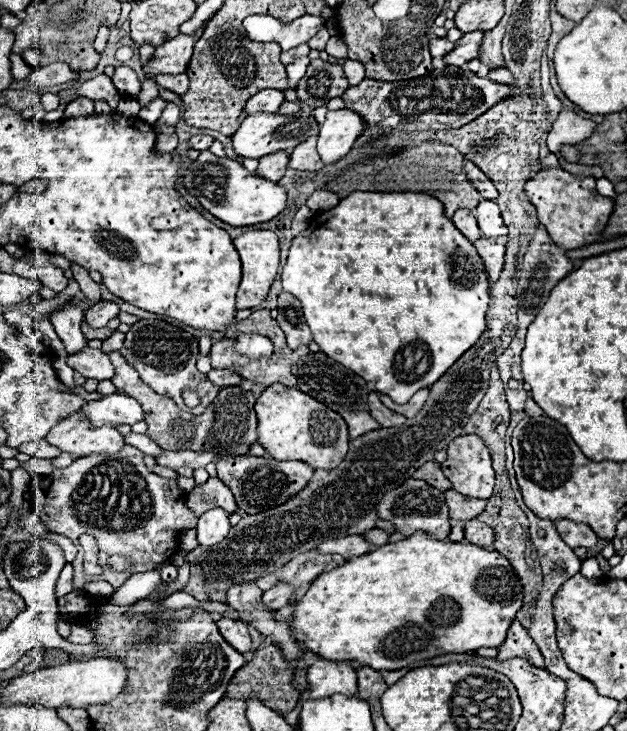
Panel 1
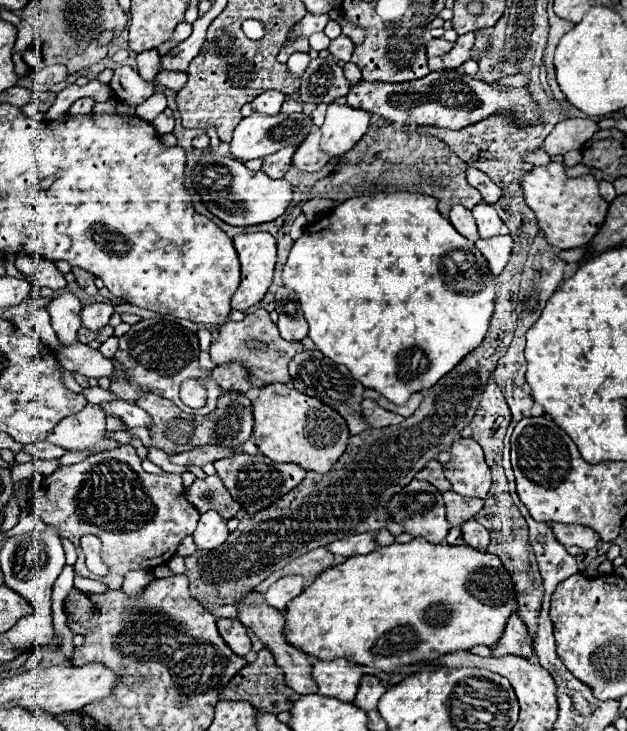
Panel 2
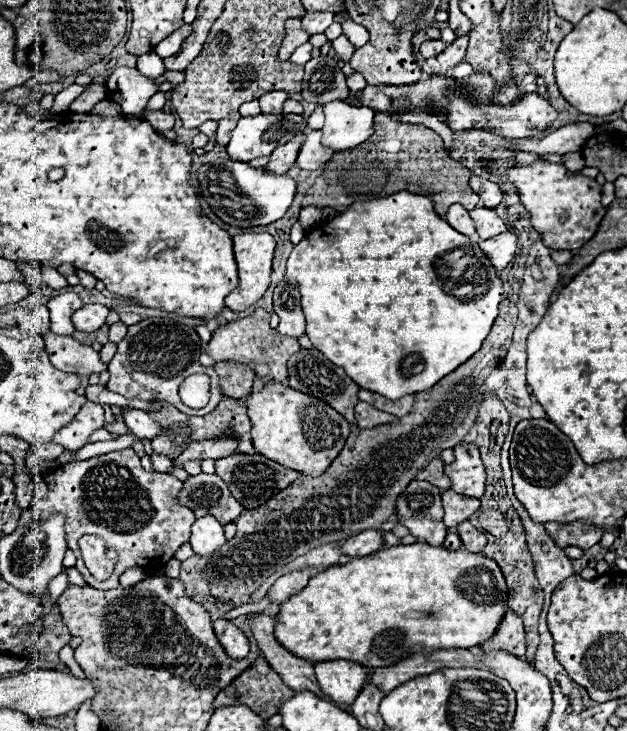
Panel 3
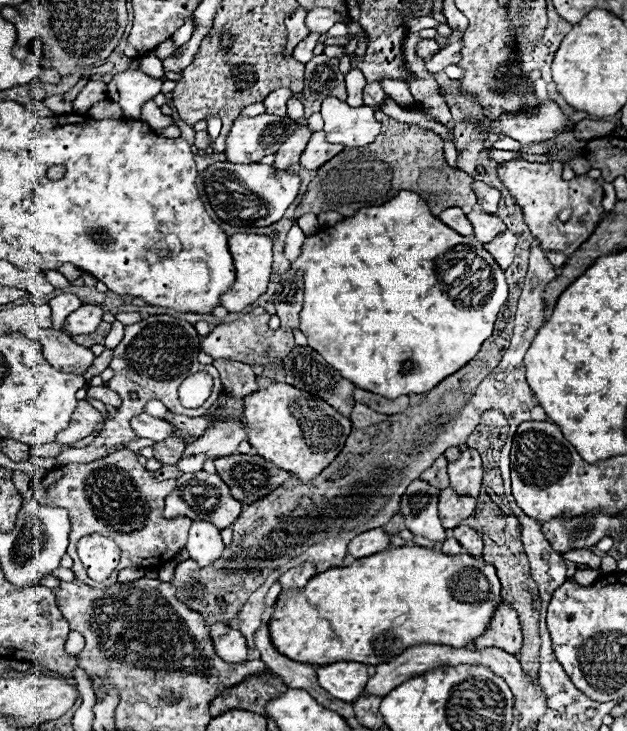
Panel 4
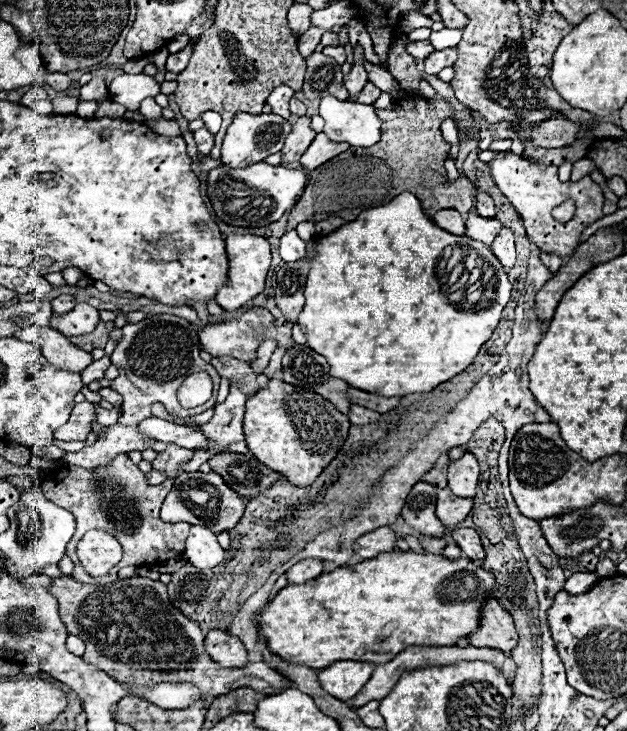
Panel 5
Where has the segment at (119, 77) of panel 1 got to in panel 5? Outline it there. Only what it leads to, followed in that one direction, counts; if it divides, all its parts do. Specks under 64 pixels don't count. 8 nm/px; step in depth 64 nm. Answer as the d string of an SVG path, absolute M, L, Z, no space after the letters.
M120 74L108 86L108 94L110 94L110 100L134 112L140 108L140 102L144 98L160 94L160 84L146 74Z

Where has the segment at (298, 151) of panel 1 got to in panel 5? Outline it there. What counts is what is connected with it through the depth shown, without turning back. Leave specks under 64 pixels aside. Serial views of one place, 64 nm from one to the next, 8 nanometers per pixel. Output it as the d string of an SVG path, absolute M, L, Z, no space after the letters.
M316 134L314 142L310 144L310 148L306 150L306 154L300 158L300 164L308 170L314 170L322 164L326 164L328 160L332 160L334 156L346 152L350 146L346 142L332 142L326 138L326 134Z

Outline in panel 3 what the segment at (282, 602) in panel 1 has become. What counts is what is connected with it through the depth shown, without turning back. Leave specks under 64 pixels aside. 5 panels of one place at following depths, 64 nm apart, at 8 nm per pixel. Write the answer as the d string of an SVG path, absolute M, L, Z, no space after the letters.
M310 568L294 570L294 572L290 572L290 574L284 574L284 576L280 576L280 578L274 582L274 586L272 586L272 590L268 592L268 596L272 598L274 604L282 604L282 602L284 602L288 596L292 596L294 592L300 592L302 588L306 588L310 576L312 576L312 570L310 570Z

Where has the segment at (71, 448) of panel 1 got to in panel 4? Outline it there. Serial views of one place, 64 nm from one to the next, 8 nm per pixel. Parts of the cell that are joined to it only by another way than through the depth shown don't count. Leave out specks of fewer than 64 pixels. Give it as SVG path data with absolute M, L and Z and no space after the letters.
M80 400L74 414L72 414L72 420L68 424L68 428L64 428L62 432L56 434L56 442L60 444L72 444L76 440L82 440L86 436L92 434L92 430L100 424L100 412L86 400Z

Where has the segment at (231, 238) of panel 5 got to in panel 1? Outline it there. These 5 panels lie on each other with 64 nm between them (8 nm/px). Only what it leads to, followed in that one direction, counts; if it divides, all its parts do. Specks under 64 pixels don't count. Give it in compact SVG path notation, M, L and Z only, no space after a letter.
M252 230L246 232L238 238L234 238L234 246L242 258L242 282L236 294L236 308L238 310L246 310L246 308L254 308L260 302L266 300L270 284L276 278L278 272L278 262L280 262L280 246L278 246L278 238L274 232L270 230Z

